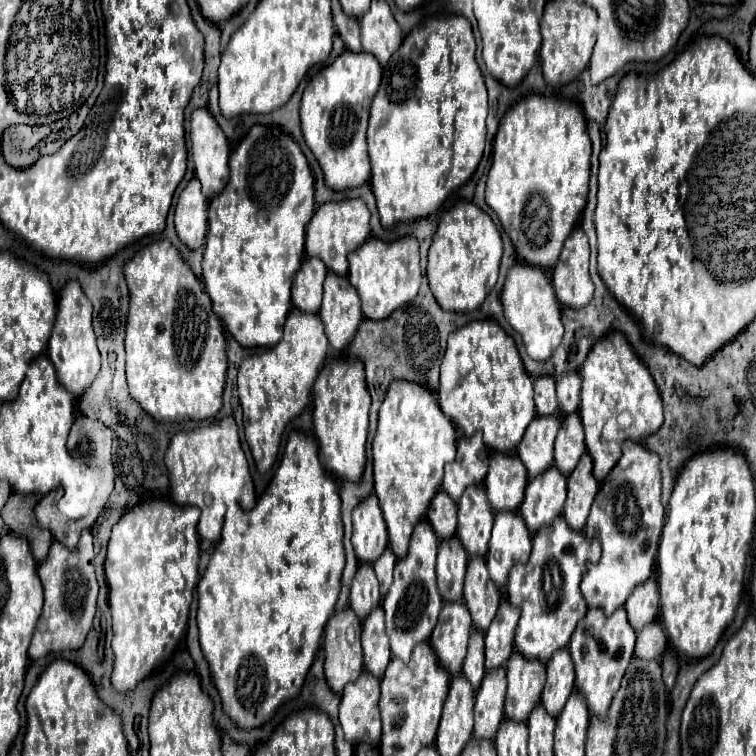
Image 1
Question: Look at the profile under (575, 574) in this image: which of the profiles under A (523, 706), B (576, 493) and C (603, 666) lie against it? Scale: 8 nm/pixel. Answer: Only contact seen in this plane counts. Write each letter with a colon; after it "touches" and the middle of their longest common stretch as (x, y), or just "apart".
A: touches (529, 658)
B: touches (569, 525)
C: touches (576, 627)

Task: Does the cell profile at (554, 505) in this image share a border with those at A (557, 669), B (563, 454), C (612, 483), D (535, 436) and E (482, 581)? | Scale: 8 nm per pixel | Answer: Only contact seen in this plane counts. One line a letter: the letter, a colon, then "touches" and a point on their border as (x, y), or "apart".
A: apart
B: touches (559, 470)
C: apart
D: touches (541, 472)
E: apart

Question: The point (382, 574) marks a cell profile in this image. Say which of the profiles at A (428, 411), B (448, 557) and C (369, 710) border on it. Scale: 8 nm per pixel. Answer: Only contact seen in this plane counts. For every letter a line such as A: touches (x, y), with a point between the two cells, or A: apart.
A: touches (393, 551)
B: apart
C: apart

